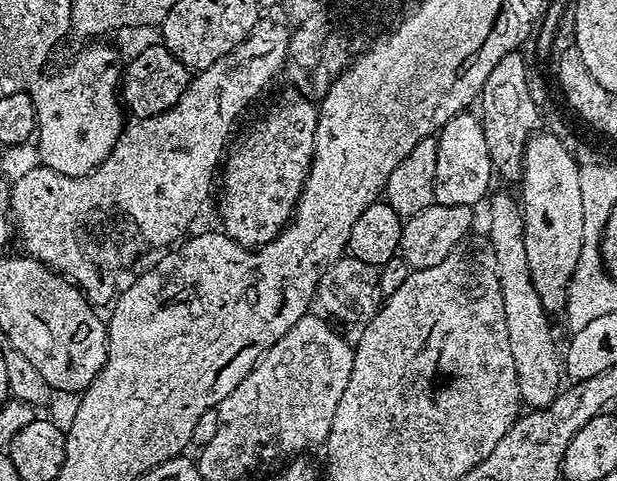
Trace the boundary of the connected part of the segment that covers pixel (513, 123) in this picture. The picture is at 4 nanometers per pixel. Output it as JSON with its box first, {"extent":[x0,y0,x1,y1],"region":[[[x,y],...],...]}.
{"extent":[481,53,541,183],"region":[[[522,53],[506,54],[489,74],[489,80],[483,86],[481,121],[485,132],[485,144],[489,147],[489,156],[494,171],[507,182],[518,183],[523,177],[523,149],[531,135],[540,129],[539,114],[541,107],[534,103],[530,95],[528,82],[529,70]]]}

